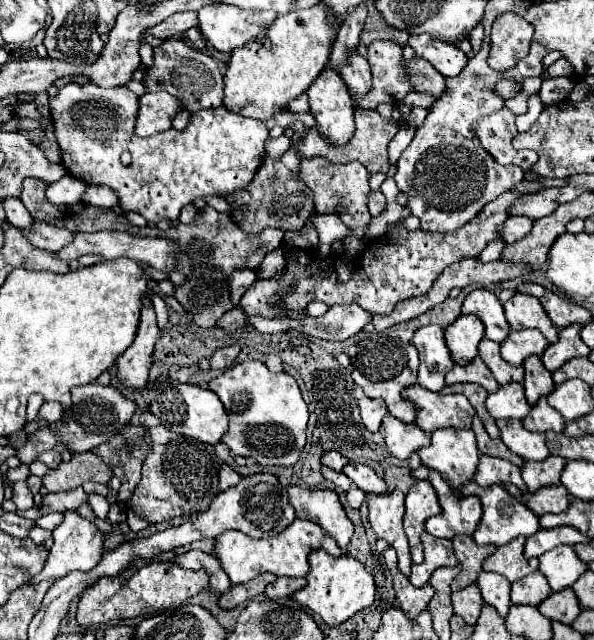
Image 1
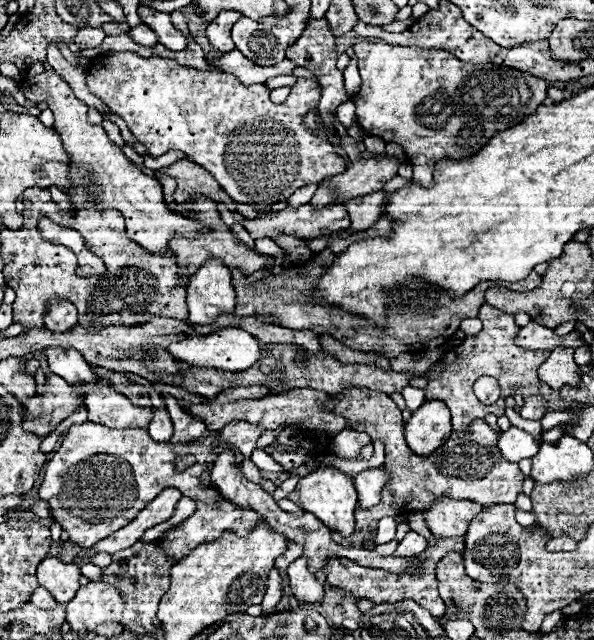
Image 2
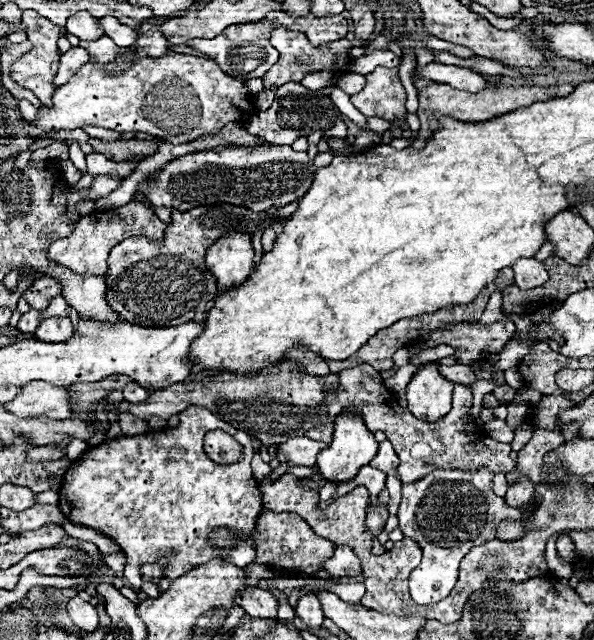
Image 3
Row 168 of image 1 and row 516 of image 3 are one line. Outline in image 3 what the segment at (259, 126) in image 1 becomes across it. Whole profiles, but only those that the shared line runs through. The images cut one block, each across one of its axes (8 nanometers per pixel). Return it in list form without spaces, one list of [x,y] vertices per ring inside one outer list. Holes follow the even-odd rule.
[[[188,406],[184,412],[178,414],[180,424],[174,428],[164,428],[156,432],[148,432],[134,438],[118,438],[114,442],[104,442],[100,446],[94,446],[86,450],[66,472],[66,480],[60,490],[60,510],[70,522],[100,530],[104,536],[110,536],[116,540],[116,544],[122,548],[122,552],[128,558],[128,564],[142,566],[146,562],[156,562],[158,558],[166,558],[166,578],[176,580],[184,576],[188,570],[192,570],[198,564],[206,564],[206,560],[222,558],[230,560],[232,564],[238,564],[238,568],[244,568],[254,562],[256,550],[248,542],[240,542],[236,548],[210,548],[208,544],[208,532],[220,526],[234,528],[238,532],[250,534],[254,532],[254,524],[258,518],[258,512],[262,512],[262,496],[260,496],[260,484],[254,480],[250,462],[254,456],[250,436],[232,428],[230,424],[222,422],[216,414],[212,414],[206,408],[200,406]],[[210,430],[224,430],[228,432],[238,444],[244,446],[244,458],[236,464],[214,464],[202,446],[204,434]]]

